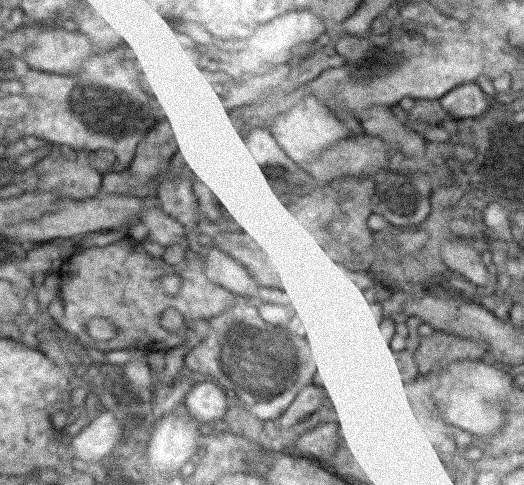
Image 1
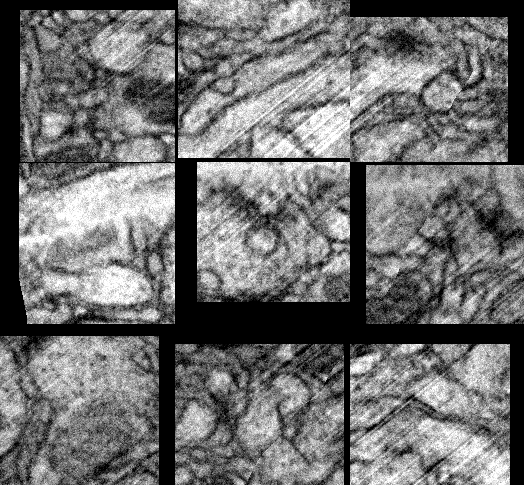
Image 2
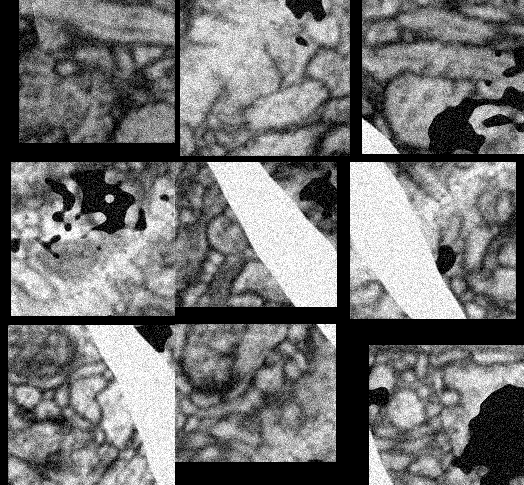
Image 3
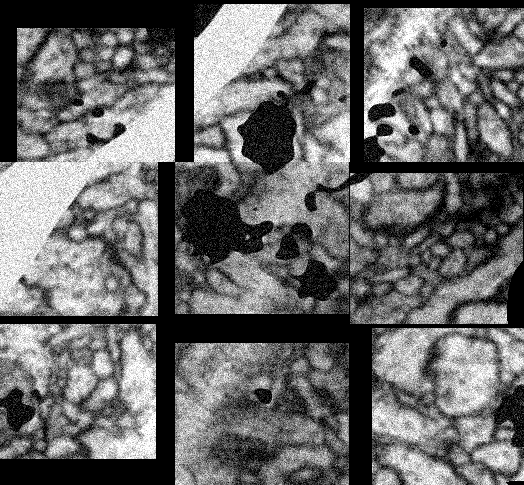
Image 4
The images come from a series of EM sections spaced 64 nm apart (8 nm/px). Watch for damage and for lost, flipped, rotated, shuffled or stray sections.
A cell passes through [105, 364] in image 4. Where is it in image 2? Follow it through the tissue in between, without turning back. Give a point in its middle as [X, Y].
[219, 382]

